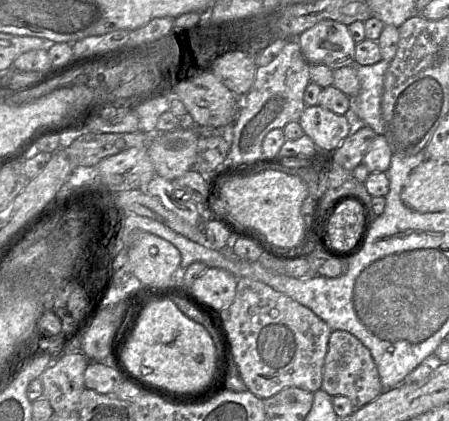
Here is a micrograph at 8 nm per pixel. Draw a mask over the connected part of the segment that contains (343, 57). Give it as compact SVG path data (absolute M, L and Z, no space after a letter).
M329 19L322 20L304 31L297 38L290 39L298 41L301 52L310 65L325 65L332 70L357 65L354 60L356 43L353 41L348 27L342 23Z

